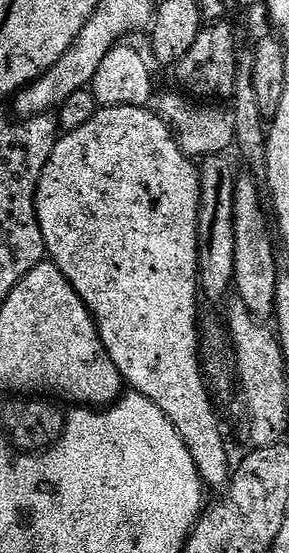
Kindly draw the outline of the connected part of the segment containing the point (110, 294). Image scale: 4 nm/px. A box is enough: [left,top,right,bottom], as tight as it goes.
[36,106,232,489]

